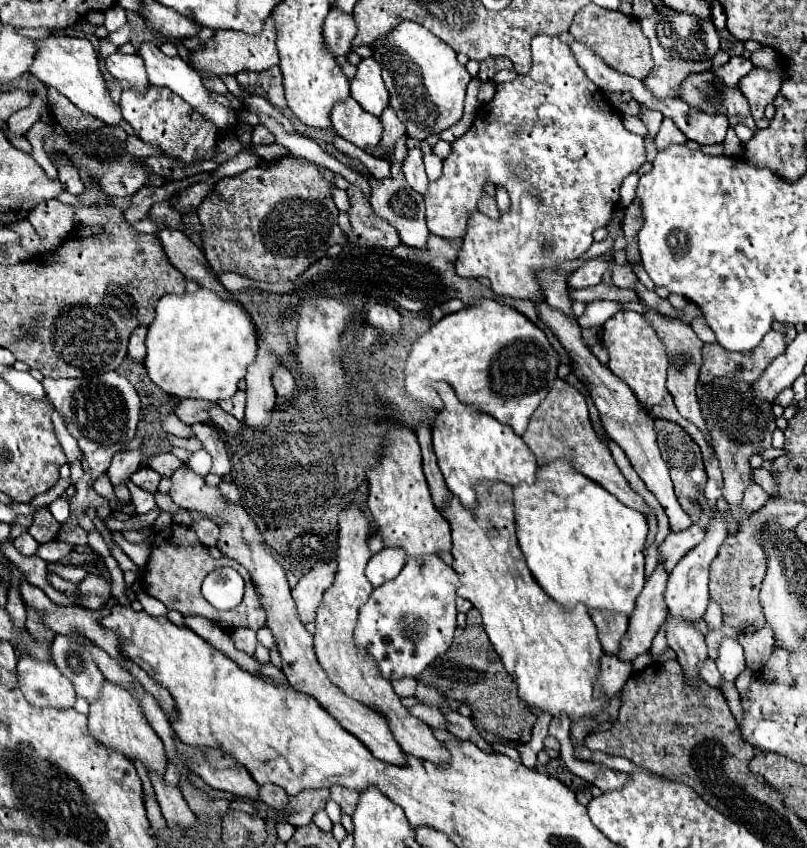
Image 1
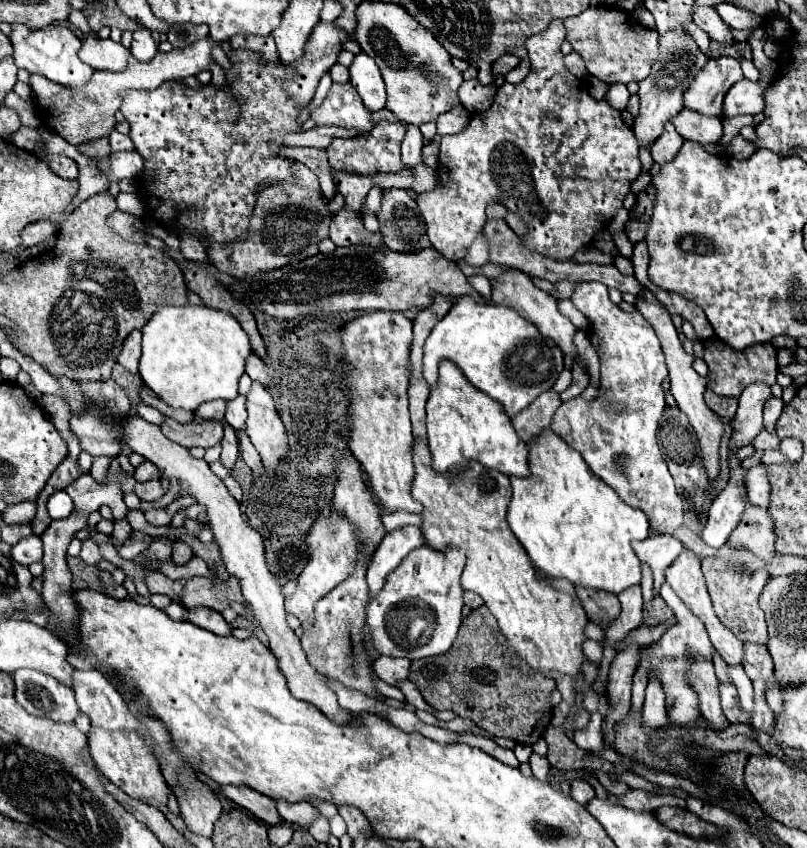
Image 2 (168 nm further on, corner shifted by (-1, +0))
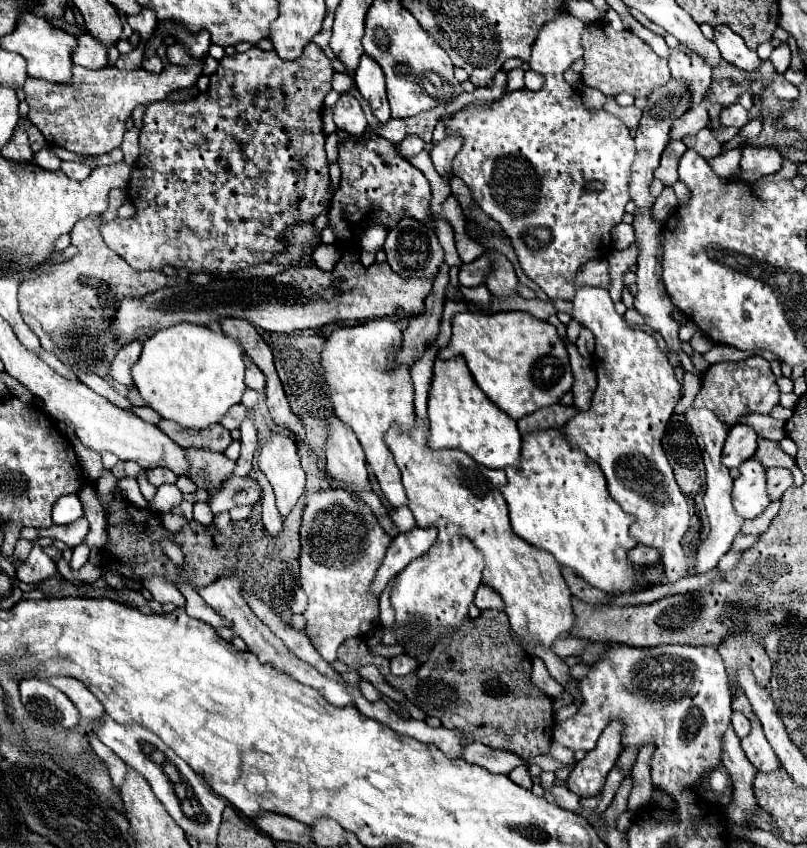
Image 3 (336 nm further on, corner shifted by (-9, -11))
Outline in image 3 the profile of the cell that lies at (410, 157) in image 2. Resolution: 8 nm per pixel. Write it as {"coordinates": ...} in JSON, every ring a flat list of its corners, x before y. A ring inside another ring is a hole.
{"coordinates":[[408,135,408,137,400,143,400,153,402,153,402,157,406,157,406,159,412,159,412,157,418,155,422,149,424,149,424,141,422,141,420,137,414,137,414,135]]}

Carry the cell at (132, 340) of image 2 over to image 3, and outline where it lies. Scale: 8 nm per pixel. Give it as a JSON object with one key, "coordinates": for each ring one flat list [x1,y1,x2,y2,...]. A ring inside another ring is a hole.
{"coordinates":[[132,341,132,343,126,343,118,355,114,357,112,361,112,369,110,369,110,375,122,383,122,385,134,385,132,381,132,375,130,375,130,369,134,367,134,363,138,361,138,355,142,353,142,343,140,341]]}

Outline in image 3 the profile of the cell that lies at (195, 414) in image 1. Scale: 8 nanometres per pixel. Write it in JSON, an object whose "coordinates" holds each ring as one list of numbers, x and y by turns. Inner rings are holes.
{"coordinates":[[234,405,234,407,226,413,226,417,222,417,220,425,226,427,228,431,234,431,234,429,238,429,238,425,242,423,244,417,246,417,246,407,244,407,244,405]]}

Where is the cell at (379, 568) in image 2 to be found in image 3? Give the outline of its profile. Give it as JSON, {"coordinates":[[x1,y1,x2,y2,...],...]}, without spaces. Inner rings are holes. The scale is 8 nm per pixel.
{"coordinates":[[434,527,428,529,412,529,410,533,402,533,392,539,386,557,376,573,376,579,370,587,370,595,374,599,380,599,380,593,386,589,386,585,416,557,422,557,434,543,436,543]]}

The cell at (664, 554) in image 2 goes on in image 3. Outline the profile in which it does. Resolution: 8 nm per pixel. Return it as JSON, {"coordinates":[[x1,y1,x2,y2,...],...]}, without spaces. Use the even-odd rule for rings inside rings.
{"coordinates":[[636,545,632,551,628,551,628,557,634,565,640,565,640,567,650,567,650,565,662,563,660,551,646,547,646,545]]}

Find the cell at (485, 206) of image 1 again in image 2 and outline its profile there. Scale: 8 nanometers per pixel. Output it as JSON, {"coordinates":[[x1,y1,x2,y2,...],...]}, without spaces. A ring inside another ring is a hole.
{"coordinates":[[488,220,486,226,484,226,484,236,486,236,486,242,490,244,490,262,492,264,502,264,502,266,516,268,516,270,520,270,520,272,524,272,528,276,544,278,544,280,548,280,552,284,562,282,562,280,572,280,572,282,590,282,590,280,596,280,596,282,602,282,602,284,610,286,610,288,618,288,620,292,630,292,634,296,638,296,638,294,644,292,644,286,634,276,622,276,616,266,578,264,578,262,572,262,572,260,556,262,556,260,550,260,550,258,542,256,542,254,530,252,528,248,524,248,524,244,520,242,520,238,514,234,514,230,504,220]]}

